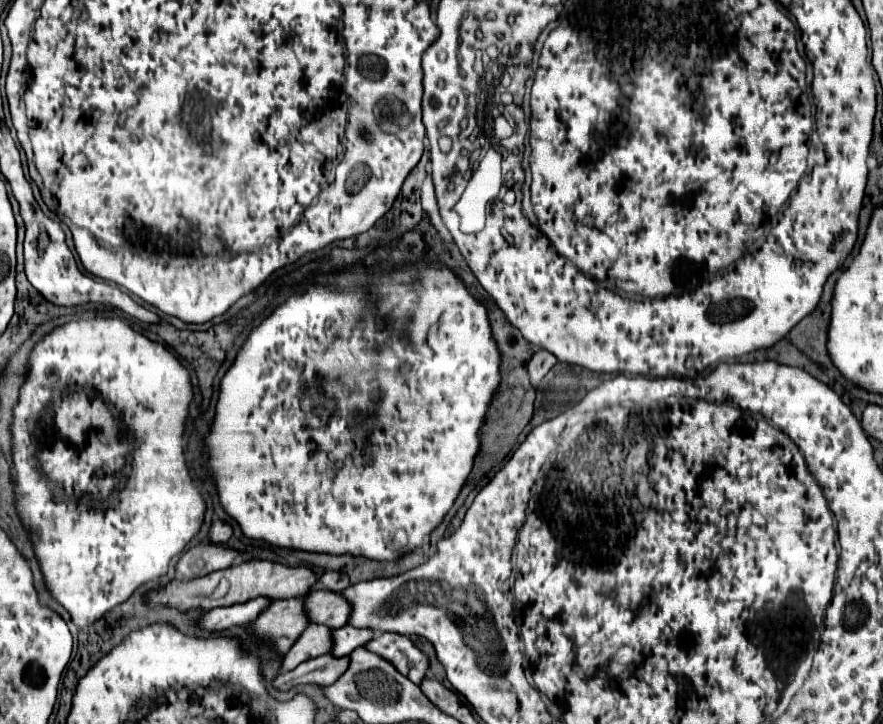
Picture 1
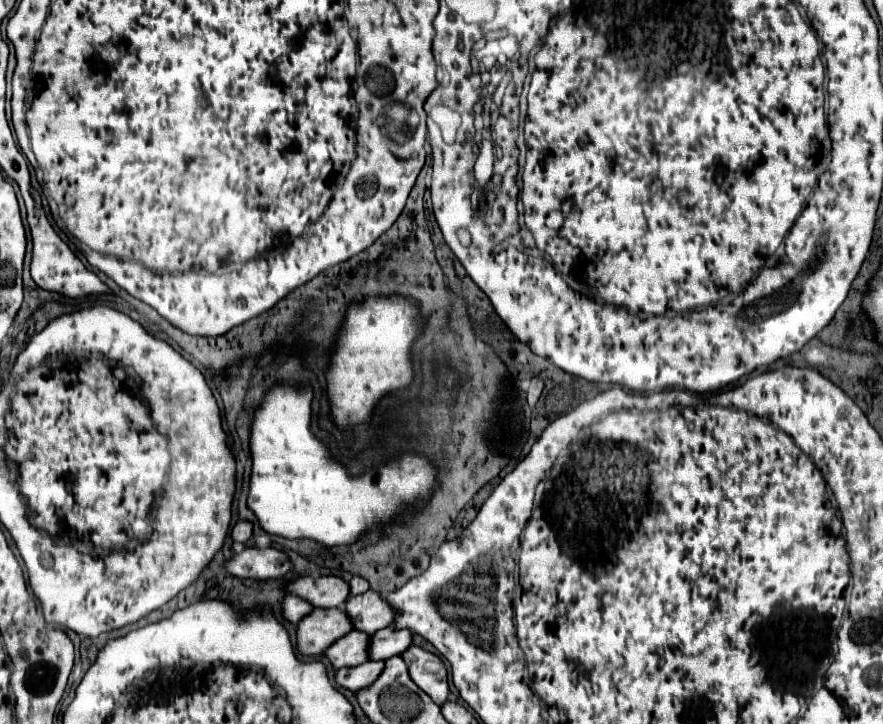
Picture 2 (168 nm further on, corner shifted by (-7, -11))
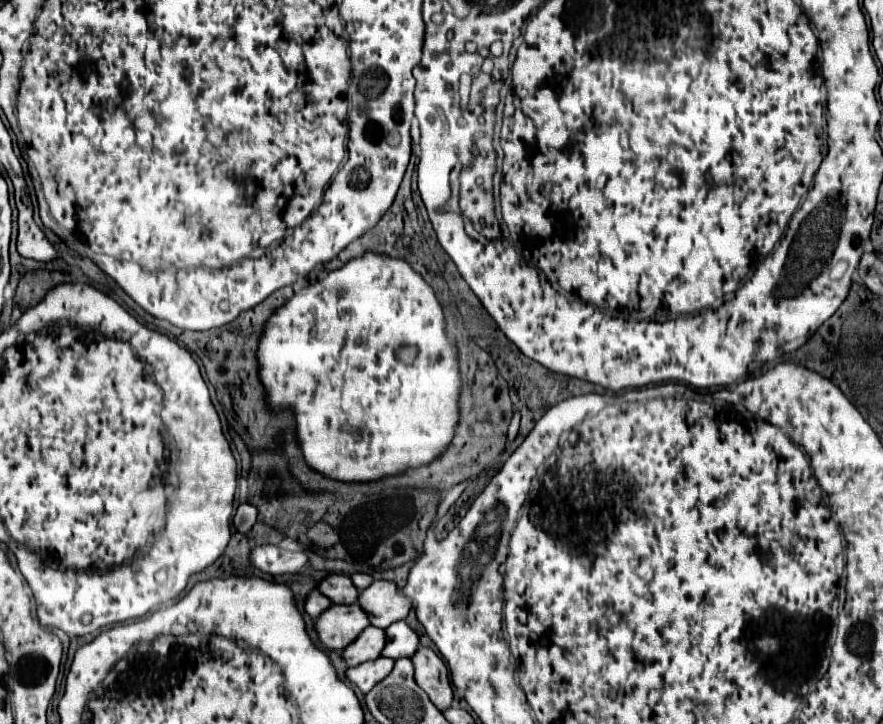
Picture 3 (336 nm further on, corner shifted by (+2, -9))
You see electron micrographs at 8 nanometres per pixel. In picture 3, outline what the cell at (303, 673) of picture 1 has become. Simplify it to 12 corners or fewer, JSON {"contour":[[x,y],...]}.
{"contour":[[392,658],[348,668],[348,678],[370,692],[394,668]]}

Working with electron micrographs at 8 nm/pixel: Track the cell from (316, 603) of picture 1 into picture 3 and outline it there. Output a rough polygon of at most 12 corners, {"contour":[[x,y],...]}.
{"contour":[[376,580],[358,602],[386,628],[412,608],[396,582]]}

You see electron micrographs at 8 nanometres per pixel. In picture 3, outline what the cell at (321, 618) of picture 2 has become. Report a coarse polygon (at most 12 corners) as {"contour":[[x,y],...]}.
{"contour":[[334,604],[316,620],[322,644],[352,644],[370,620],[360,604]]}

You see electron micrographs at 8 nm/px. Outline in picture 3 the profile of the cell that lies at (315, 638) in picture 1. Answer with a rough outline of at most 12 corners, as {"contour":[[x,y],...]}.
{"contour":[[368,626],[342,650],[348,666],[376,660],[386,646],[386,632]]}

